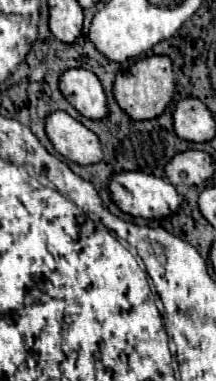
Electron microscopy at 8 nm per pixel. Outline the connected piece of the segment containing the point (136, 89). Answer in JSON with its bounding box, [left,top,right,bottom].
[113,55,175,119]

